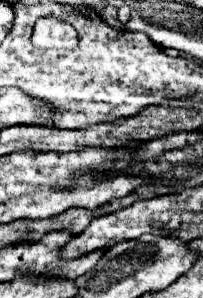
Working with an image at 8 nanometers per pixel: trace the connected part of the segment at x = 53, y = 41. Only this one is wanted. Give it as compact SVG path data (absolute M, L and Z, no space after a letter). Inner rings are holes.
M41 18L35 24L33 36L35 46L47 46L47 48L75 48L79 44L79 34L75 28L63 20L57 18Z

